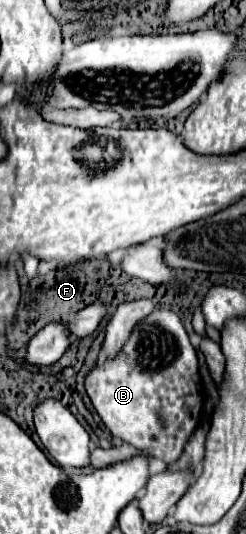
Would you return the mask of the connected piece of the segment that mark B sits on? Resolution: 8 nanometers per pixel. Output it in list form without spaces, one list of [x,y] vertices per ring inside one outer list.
[[[154,309],[152,315],[146,317],[136,327],[134,335],[130,337],[130,341],[126,343],[126,347],[116,359],[106,361],[102,367],[96,365],[88,373],[86,393],[96,413],[100,415],[100,419],[104,421],[104,425],[114,437],[134,445],[136,449],[148,453],[150,457],[154,455],[156,459],[162,459],[166,465],[176,463],[184,453],[190,435],[198,427],[206,401],[204,385],[198,373],[198,357],[178,315],[166,309]]]

